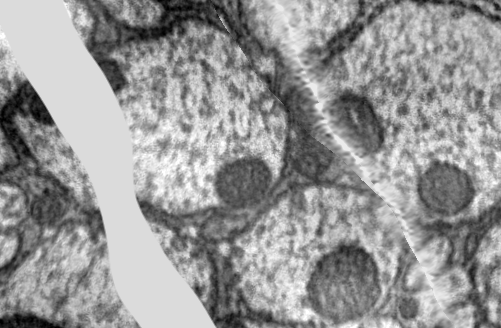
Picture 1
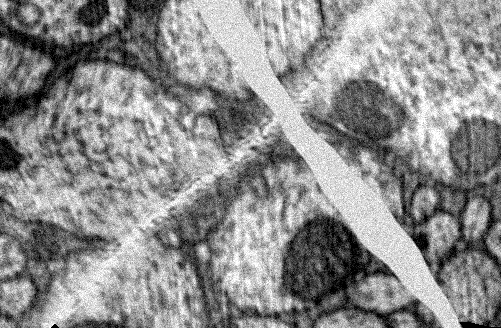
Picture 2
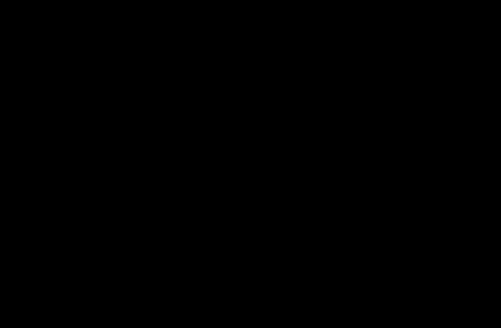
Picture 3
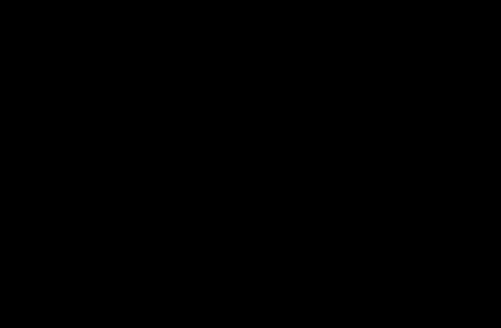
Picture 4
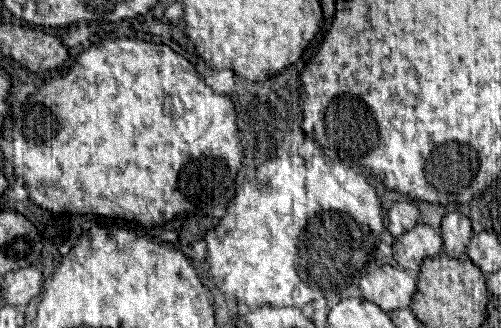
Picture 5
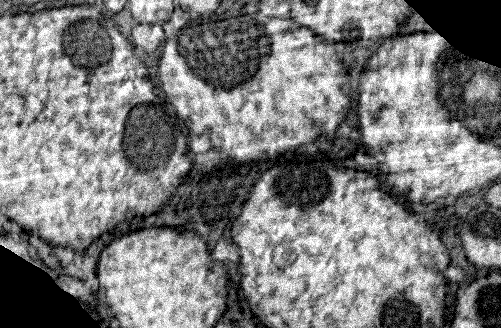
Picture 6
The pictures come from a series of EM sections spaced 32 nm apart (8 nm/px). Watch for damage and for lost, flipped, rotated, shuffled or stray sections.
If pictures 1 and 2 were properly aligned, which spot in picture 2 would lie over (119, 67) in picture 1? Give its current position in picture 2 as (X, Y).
(8, 144)

